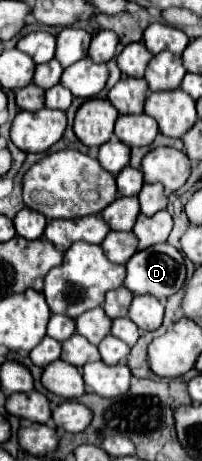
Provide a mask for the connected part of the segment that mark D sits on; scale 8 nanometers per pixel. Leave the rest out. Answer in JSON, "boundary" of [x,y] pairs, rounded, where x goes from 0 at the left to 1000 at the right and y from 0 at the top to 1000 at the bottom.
{"boundary":[[[767,529],[658,551],[629,568],[619,620],[658,638],[748,638],[787,651],[886,633],[916,612],[916,568],[847,529]]]}

